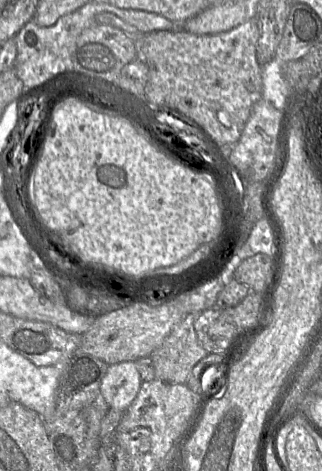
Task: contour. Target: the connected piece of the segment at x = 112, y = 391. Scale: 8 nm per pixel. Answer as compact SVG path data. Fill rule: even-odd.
M134 361L108 366L100 384L100 392L110 408L125 412L136 398L142 384Z

